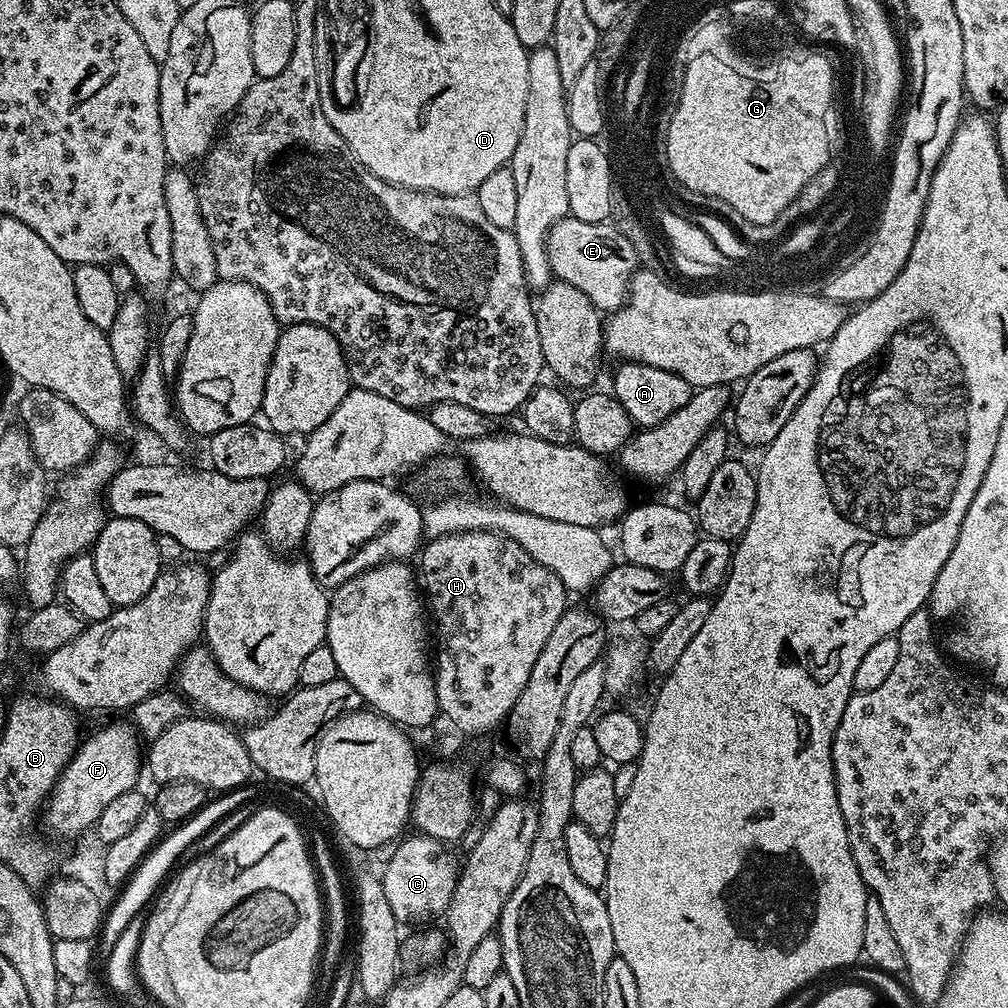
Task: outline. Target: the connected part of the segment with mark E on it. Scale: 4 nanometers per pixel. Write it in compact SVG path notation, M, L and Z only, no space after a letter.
M571 214L565 216L548 231L548 257L553 277L556 280L564 280L570 286L582 290L582 294L586 294L593 306L604 314L611 314L624 305L625 300L628 299L632 277L638 268L634 246L617 230L613 223L582 222L575 220Z

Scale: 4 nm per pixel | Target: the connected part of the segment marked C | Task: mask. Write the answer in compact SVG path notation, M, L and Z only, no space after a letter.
M411 834L412 836L403 837L394 847L394 852L391 854L384 872L381 873L383 889L386 893L386 900L390 902L390 910L401 925L416 924L412 926L420 926L424 920L430 918L439 919L444 912L447 911L450 898L453 897L453 892L456 889L458 878L457 865L454 866L453 860L446 856L442 856L443 843L429 836L421 836L419 834Z

